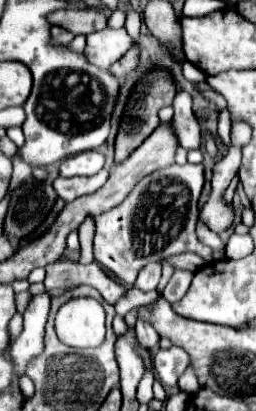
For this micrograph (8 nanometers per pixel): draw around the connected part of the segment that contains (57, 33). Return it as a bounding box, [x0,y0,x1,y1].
[51,25,75,45]

